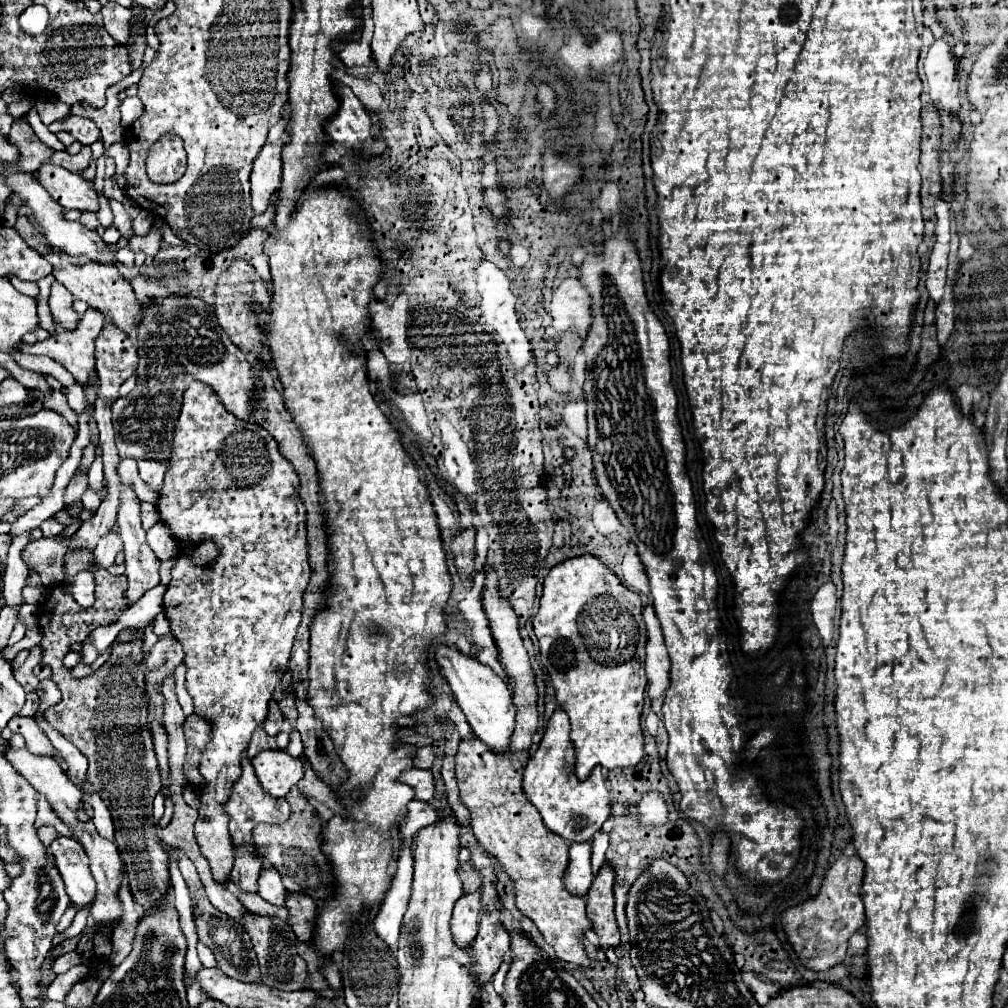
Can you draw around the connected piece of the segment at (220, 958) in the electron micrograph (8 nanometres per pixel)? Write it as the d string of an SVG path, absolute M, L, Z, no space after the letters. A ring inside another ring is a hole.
M199 889L195 899L193 899L193 915L195 915L199 941L205 943L213 951L213 955L217 959L217 967L231 979L237 979L237 981L243 981L243 983L261 983L259 963L257 963L257 955L255 955L253 945L251 945L249 935L243 931L243 927L239 927L239 923L227 919L227 915L217 911L209 903L203 889Z

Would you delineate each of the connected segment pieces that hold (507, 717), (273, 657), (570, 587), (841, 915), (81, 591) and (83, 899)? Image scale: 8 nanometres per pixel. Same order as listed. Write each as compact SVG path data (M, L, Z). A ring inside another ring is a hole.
M449 645L435 647L435 661L439 663L467 723L471 725L473 735L479 737L483 743L491 745L491 749L505 751L507 741L511 739L511 733L515 727L515 705L513 705L507 683L487 665L479 663L477 659L473 659Z
M189 383L173 445L173 459L165 475L157 509L159 517L175 537L187 541L205 539L221 547L221 555L211 567L195 567L191 557L185 555L185 549L181 551L173 567L173 579L163 597L163 611L171 623L171 633L181 641L185 651L185 687L195 703L193 713L213 725L213 737L205 745L199 763L205 787L201 793L199 819L195 823L195 839L201 855L209 861L215 881L225 885L231 879L235 851L229 835L229 815L223 805L231 797L233 783L241 777L241 757L249 747L251 735L265 721L275 685L287 671L295 633L301 623L303 591L311 577L305 507L299 499L299 477L291 463L279 453L275 439L259 425L243 423L227 413L207 383Z
M593 555L567 559L555 565L543 581L543 595L539 599L539 611L533 617L533 631L539 641L541 661L553 681L557 703L571 719L569 739L575 747L575 775L581 781L587 779L597 765L605 769L633 767L643 757L641 711L647 677L643 661L635 655L635 651L645 651L647 643L641 611L639 595L623 587L619 577Z
M841 855L827 871L819 895L813 899L795 905L781 915L783 931L787 933L789 943L793 945L799 961L811 971L829 971L835 965L843 963L847 953L849 937L859 931L865 923L865 909L861 899L863 883L863 861L857 857Z
M91 569L79 571L73 577L71 595L81 607L91 607L91 603L95 603L95 575Z
M59 837L49 847L55 855L55 865L63 877L67 895L75 909L83 909L95 899L95 879L87 867L83 845L75 839Z

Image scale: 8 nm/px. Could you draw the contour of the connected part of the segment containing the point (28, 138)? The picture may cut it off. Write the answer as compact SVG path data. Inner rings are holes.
M21 117L13 123L9 133L9 143L13 143L19 151L19 171L37 171L51 155L53 149L49 149L45 143L37 139L37 135L31 131L31 125L27 123L27 117Z

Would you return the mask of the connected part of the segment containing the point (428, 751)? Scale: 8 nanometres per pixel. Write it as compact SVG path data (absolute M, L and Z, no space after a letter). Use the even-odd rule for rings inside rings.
M421 747L421 749L417 749L413 755L411 755L411 759L413 759L413 767L417 767L417 769L429 769L431 767L431 763L433 763L433 749L431 747Z

